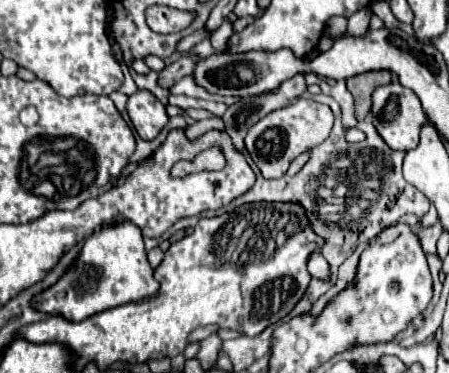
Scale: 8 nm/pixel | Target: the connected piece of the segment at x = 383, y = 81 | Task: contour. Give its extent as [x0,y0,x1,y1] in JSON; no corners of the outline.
[346,71,392,121]

